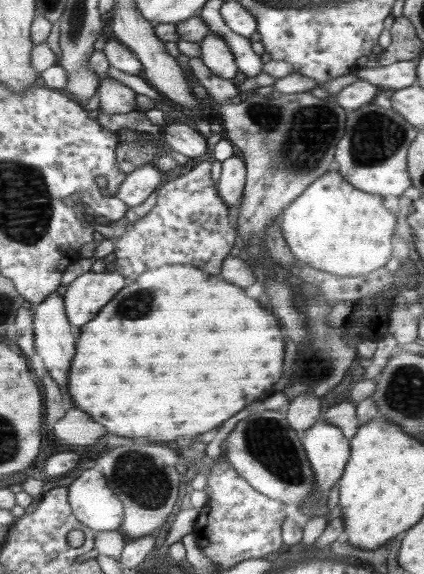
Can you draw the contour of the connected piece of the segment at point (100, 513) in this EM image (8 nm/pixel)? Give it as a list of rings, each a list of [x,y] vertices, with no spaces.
[[[90,468],[90,470],[80,472],[80,478],[75,478],[67,487],[70,488],[70,508],[78,521],[86,524],[88,528],[94,529],[95,532],[120,530],[122,519],[124,519],[123,504],[108,486],[100,468]]]

